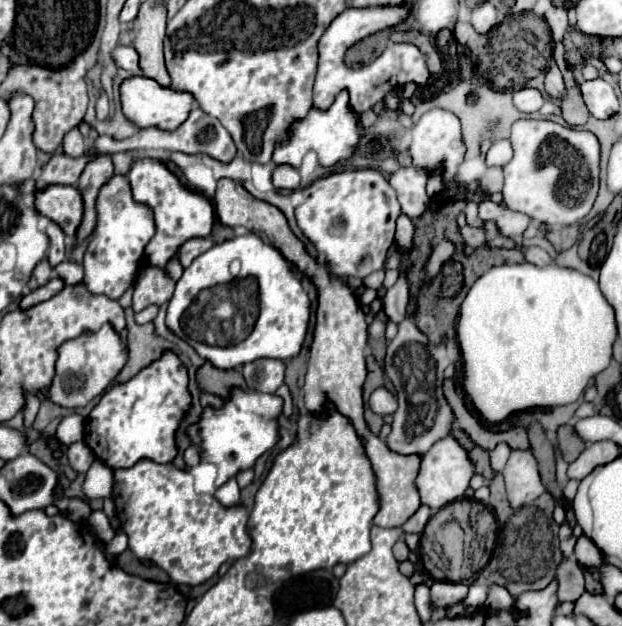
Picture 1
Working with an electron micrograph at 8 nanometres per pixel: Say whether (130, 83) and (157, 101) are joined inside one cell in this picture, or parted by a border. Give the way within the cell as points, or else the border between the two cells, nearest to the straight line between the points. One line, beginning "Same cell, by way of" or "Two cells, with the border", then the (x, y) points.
Same cell, by way of (145, 87)

